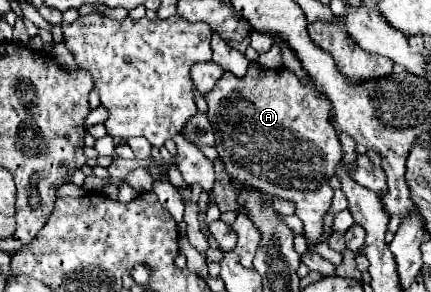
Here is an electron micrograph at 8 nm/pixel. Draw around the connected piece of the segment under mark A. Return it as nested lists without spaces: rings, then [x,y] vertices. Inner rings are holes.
[[[252,62],[244,78],[236,78],[230,72],[224,72],[214,90],[206,96],[206,102],[208,120],[214,126],[214,134],[218,134],[216,150],[228,178],[244,190],[264,190],[264,194],[294,202],[296,216],[304,224],[306,240],[316,244],[322,234],[322,216],[330,208],[334,196],[328,180],[332,178],[336,164],[342,158],[340,140],[330,122],[332,104],[328,98],[320,96],[312,84],[304,86],[298,76],[286,68],[268,70]]]

